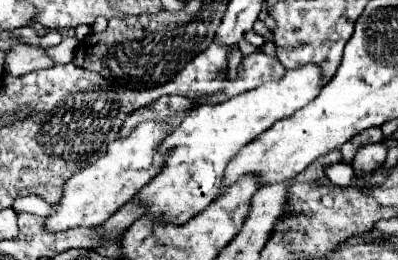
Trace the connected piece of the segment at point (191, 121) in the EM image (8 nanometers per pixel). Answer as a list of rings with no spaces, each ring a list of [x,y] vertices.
[[[304,64],[286,74],[280,80],[262,84],[250,92],[234,96],[218,104],[202,104],[176,126],[176,130],[164,140],[164,150],[174,148],[162,166],[160,174],[152,178],[140,190],[140,202],[148,204],[148,212],[164,222],[184,224],[188,218],[204,210],[216,196],[224,180],[224,170],[230,160],[254,138],[266,132],[274,122],[292,116],[306,106],[322,90],[324,70],[316,64]]]

